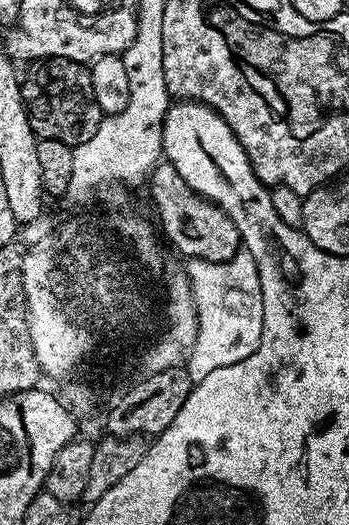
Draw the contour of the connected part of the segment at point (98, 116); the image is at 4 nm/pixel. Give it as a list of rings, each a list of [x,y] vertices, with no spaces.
[[[52,57],[35,61],[21,81],[23,100],[31,117],[33,132],[41,140],[64,142],[76,147],[96,134],[104,113],[92,98],[92,73],[72,59]]]

